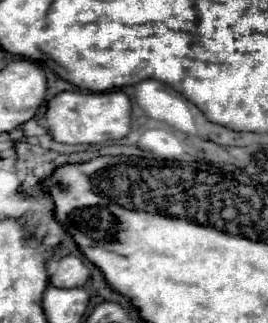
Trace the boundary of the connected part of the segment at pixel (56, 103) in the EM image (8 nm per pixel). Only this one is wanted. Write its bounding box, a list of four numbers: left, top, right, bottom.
[45,90,131,144]

